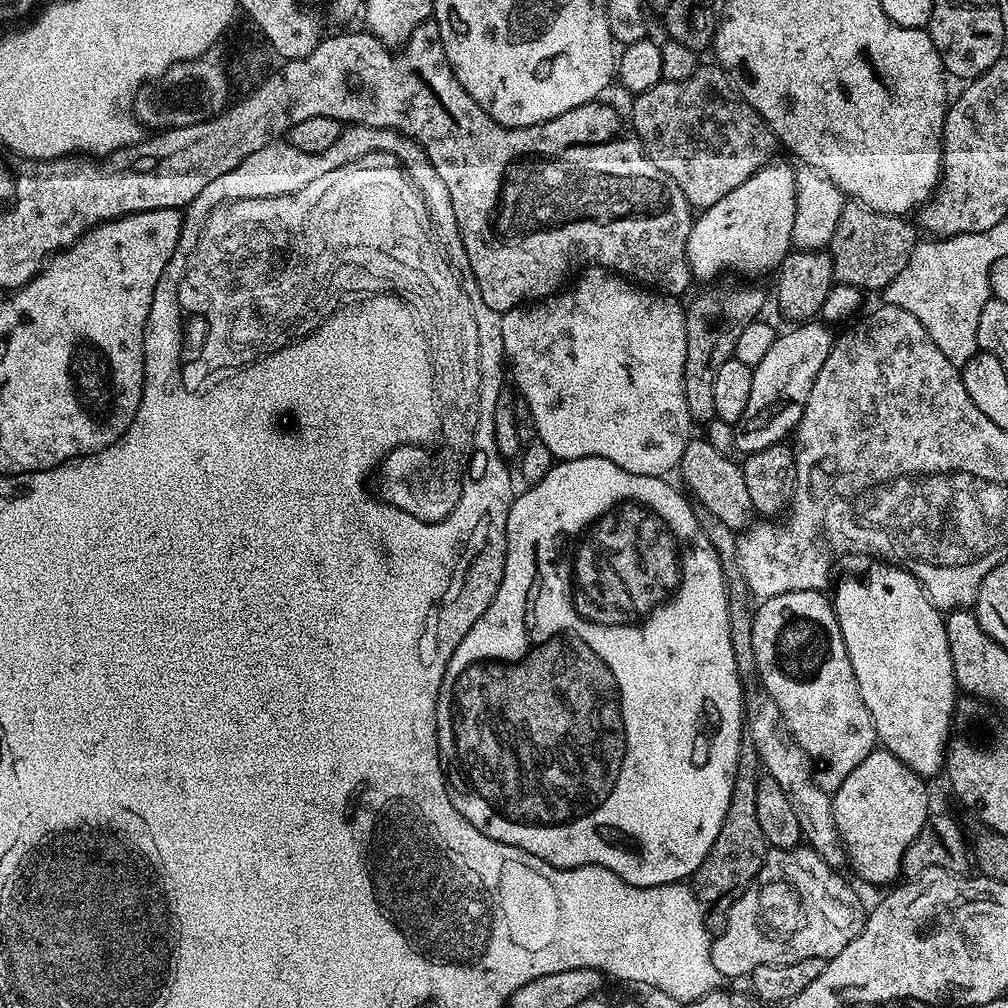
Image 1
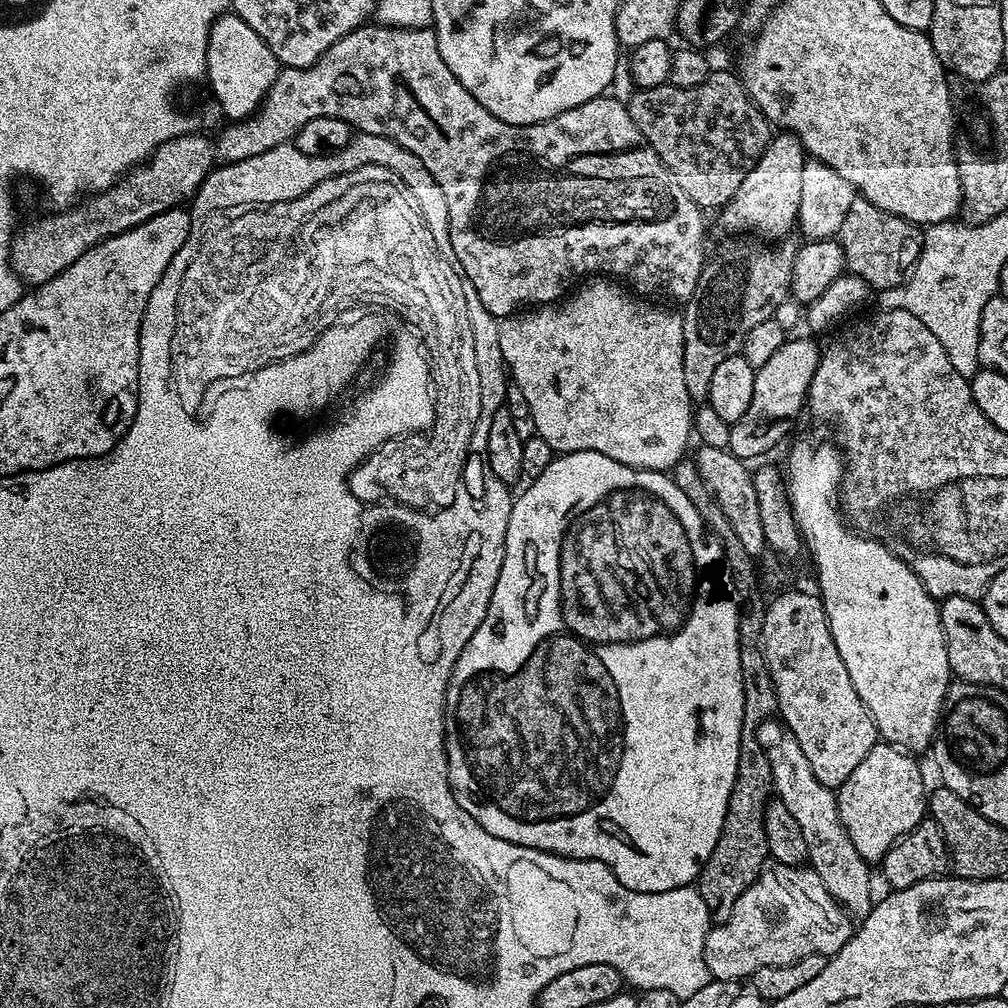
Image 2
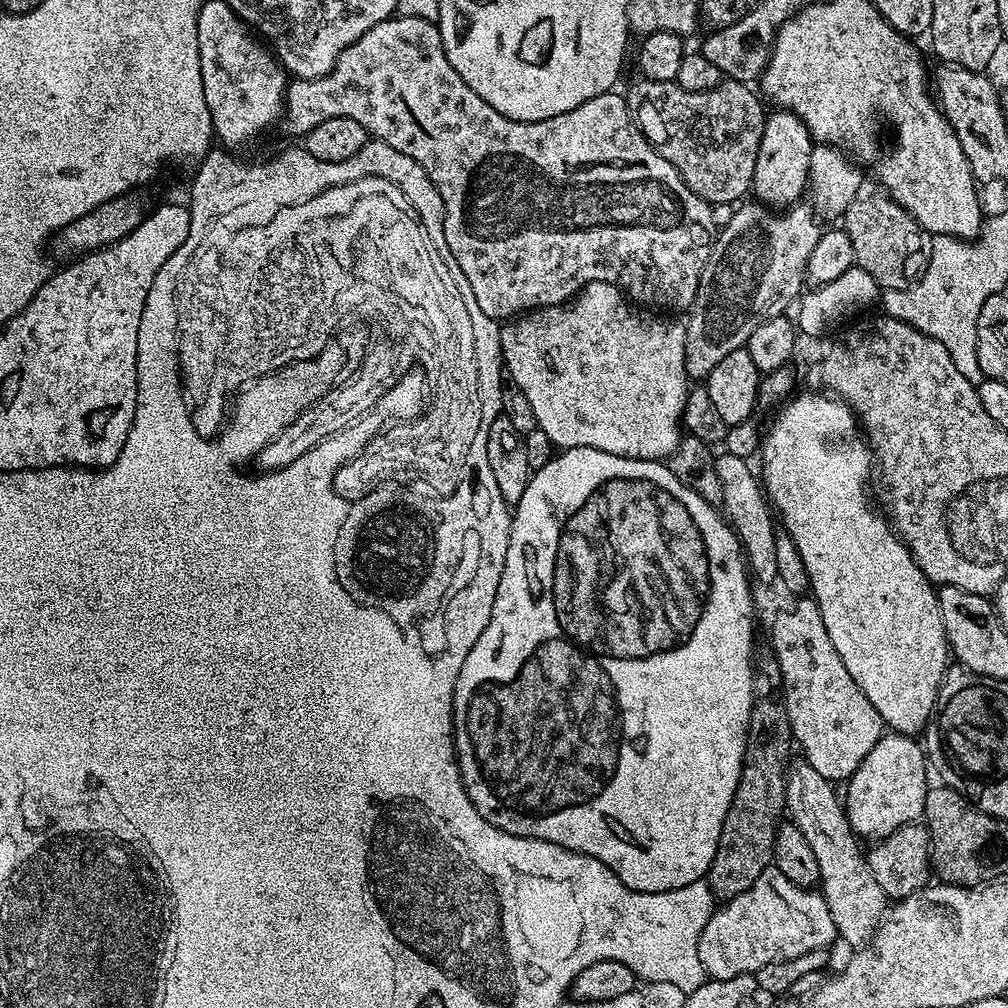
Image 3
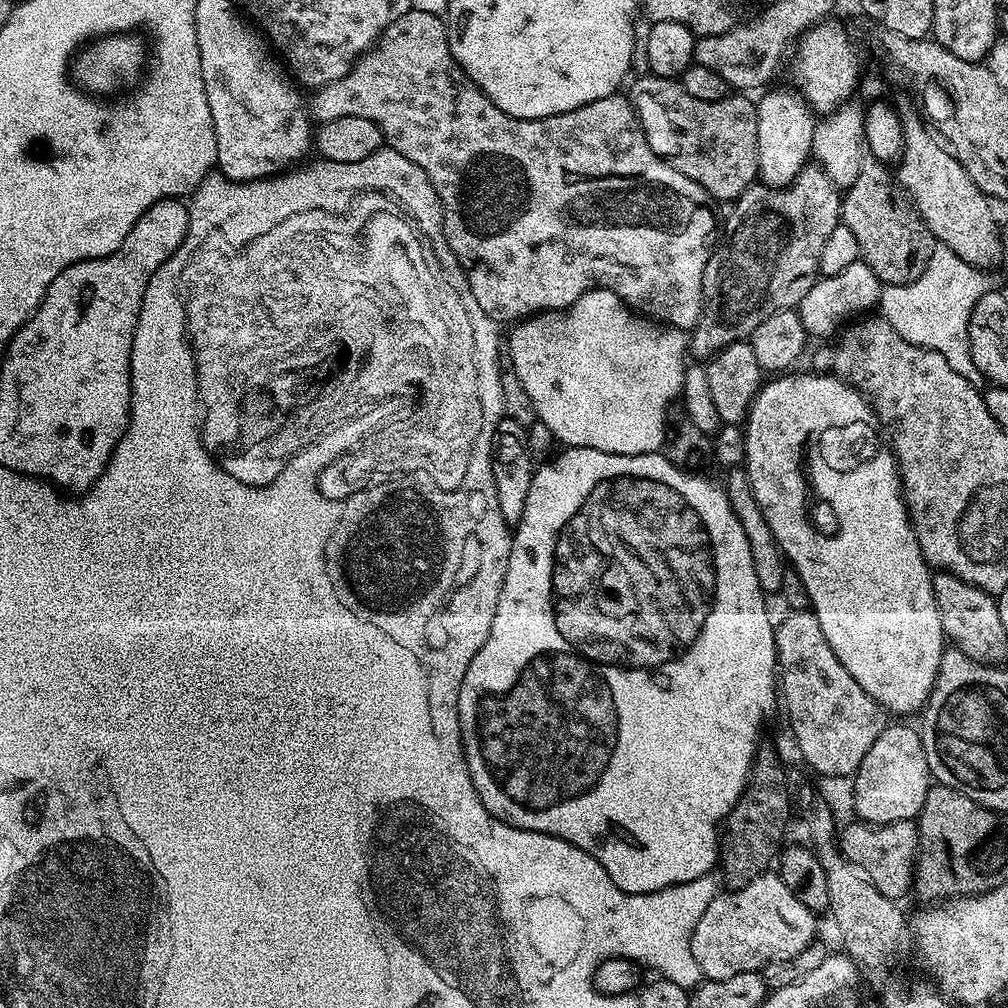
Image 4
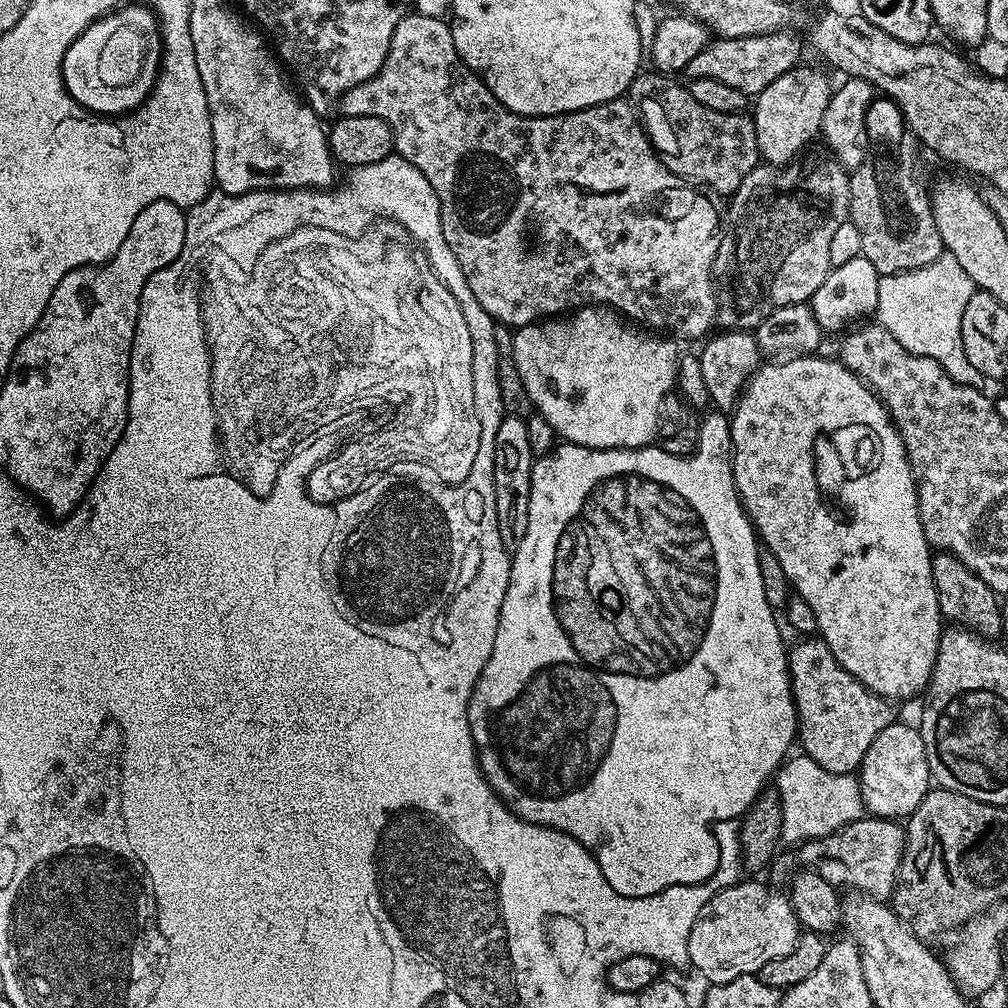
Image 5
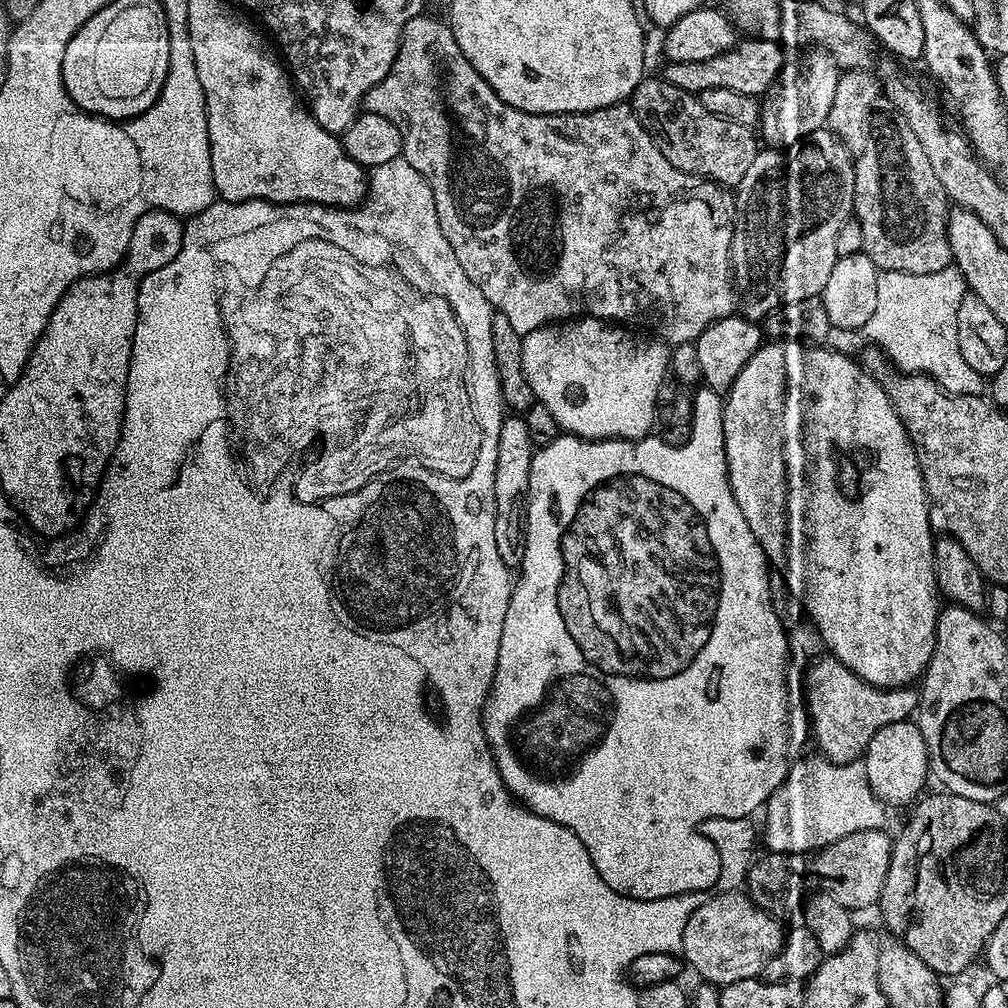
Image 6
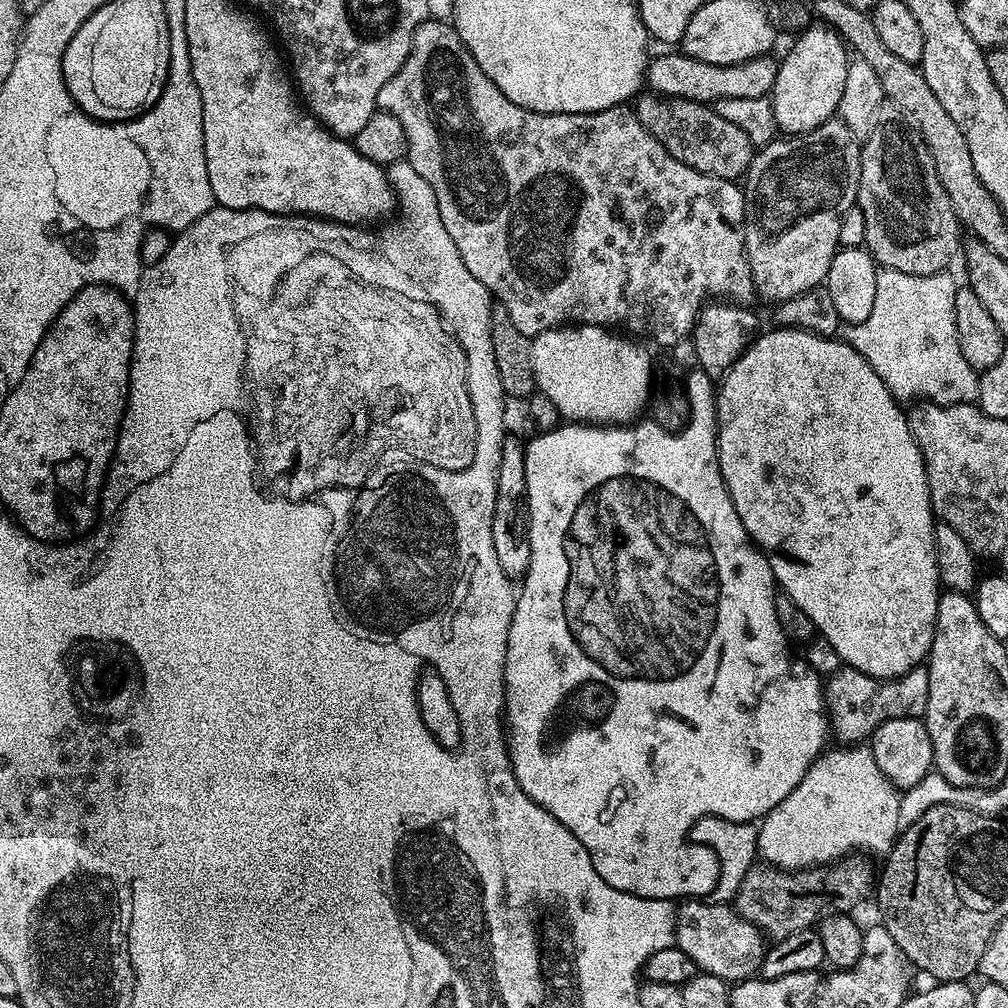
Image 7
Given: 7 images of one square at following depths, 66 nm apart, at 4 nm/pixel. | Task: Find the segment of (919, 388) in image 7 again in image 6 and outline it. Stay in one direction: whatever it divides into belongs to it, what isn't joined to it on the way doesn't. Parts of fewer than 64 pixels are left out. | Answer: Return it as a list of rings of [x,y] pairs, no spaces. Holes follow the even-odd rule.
[[[949,266],[934,274],[881,272],[878,303],[862,336],[884,353],[899,371],[919,372],[935,380],[945,392],[979,396],[985,391],[985,377],[978,375],[958,350],[958,306],[966,295],[960,269]]]

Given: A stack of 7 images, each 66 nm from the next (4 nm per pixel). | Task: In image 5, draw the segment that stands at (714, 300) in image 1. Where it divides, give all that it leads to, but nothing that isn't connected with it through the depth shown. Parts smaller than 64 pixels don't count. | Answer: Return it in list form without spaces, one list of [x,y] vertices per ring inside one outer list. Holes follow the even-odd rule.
[[[813,147],[811,150],[805,151],[797,156],[792,163],[783,166],[763,162],[757,164],[754,170],[750,170],[750,174],[746,174],[746,178],[742,178],[742,186],[738,186],[738,190],[732,193],[730,197],[732,205],[729,208],[727,205],[726,208],[726,223],[722,228],[718,254],[714,258],[714,266],[712,267],[712,283],[716,286],[715,323],[720,324],[721,329],[755,330],[766,317],[774,314],[774,310],[778,310],[782,306],[803,304],[811,301],[814,290],[818,290],[818,286],[822,286],[822,282],[826,282],[829,272],[832,271],[830,242],[834,239],[834,230],[838,230],[838,226],[842,226],[842,222],[848,219],[848,203],[850,202],[849,173],[841,167],[839,160],[833,157],[827,147],[819,147]]]

